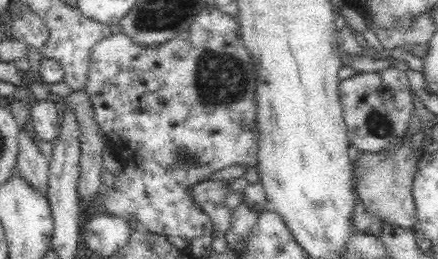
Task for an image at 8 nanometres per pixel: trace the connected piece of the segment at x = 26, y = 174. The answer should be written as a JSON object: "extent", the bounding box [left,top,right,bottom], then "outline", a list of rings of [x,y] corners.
{"extent":[16,131,49,199],"outline":[[[23,131],[19,135],[19,155],[16,161],[16,173],[17,177],[23,178],[37,194],[43,194],[46,199],[48,193],[48,173],[49,173],[49,162],[45,158],[45,155],[41,153],[39,147],[35,145],[35,141],[33,141],[33,137],[31,137],[31,133],[27,133],[27,131]]]}

